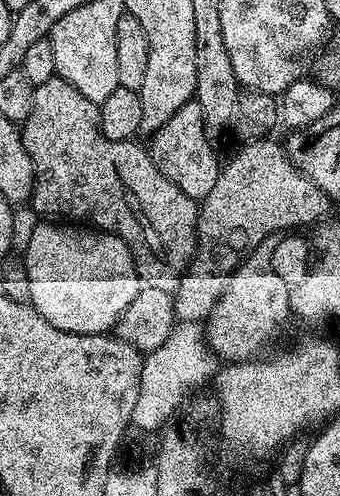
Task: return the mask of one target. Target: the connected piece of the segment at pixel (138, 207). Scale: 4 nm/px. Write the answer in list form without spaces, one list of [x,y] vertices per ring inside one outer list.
[[[54,77],[45,83],[35,84],[35,88],[34,109],[30,109],[30,117],[26,117],[26,121],[22,124],[24,144],[30,153],[32,164],[36,170],[36,184],[32,187],[30,207],[40,217],[64,217],[60,215],[73,215],[76,218],[73,220],[83,221],[93,228],[106,231],[110,235],[116,235],[130,249],[132,259],[136,262],[136,274],[140,276],[141,280],[147,286],[157,287],[169,293],[175,292],[176,284],[180,282],[180,278],[188,270],[188,265],[192,262],[196,253],[196,223],[200,220],[200,207],[198,206],[197,200],[191,199],[186,193],[182,193],[182,189],[178,189],[178,185],[171,183],[156,168],[151,154],[145,148],[143,151],[139,147],[139,142],[131,139],[127,139],[126,141],[110,141],[107,139],[100,128],[99,106],[90,102],[86,97],[82,97],[82,93],[78,93],[78,89],[74,89],[74,85],[70,85],[64,79]]]

